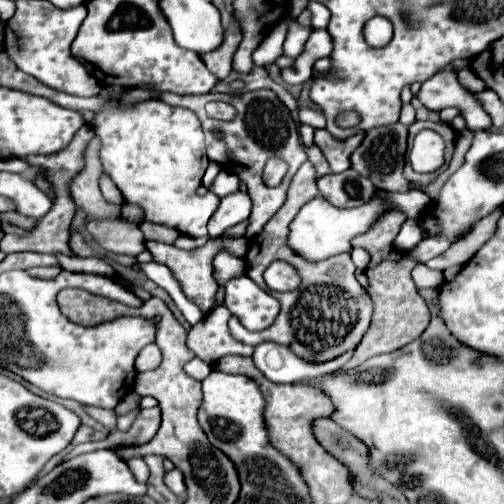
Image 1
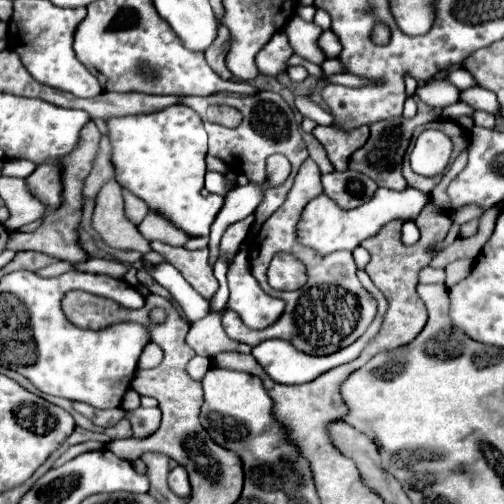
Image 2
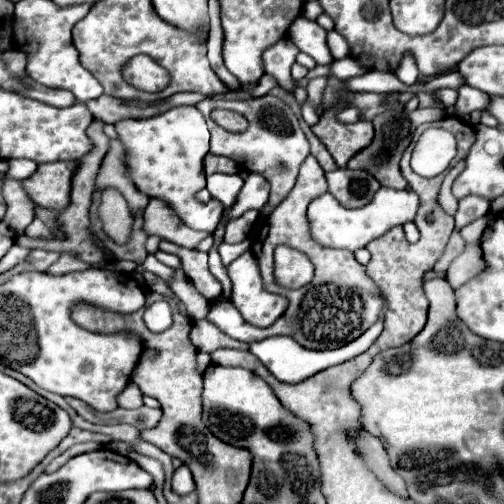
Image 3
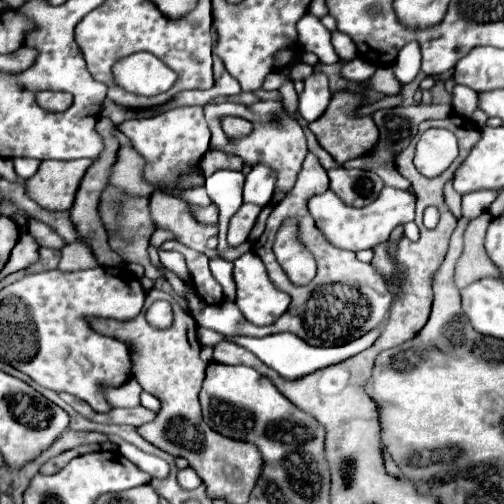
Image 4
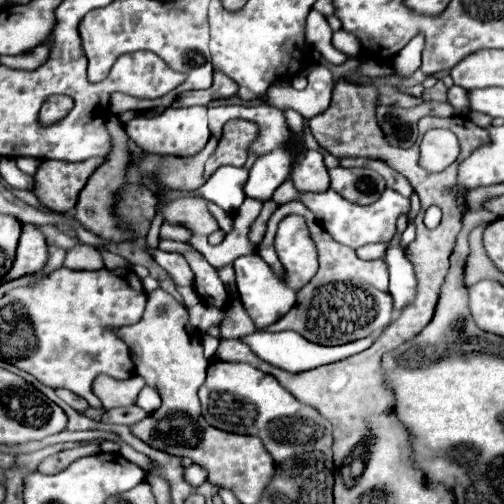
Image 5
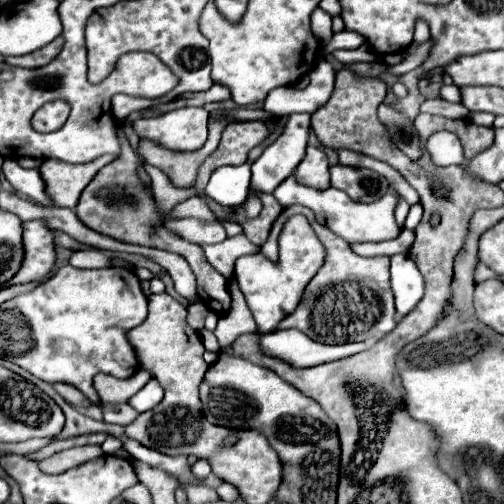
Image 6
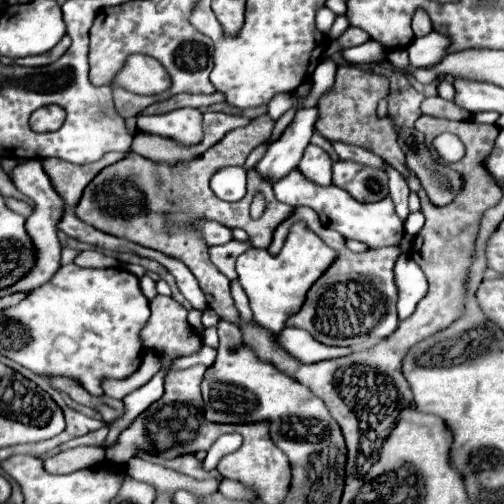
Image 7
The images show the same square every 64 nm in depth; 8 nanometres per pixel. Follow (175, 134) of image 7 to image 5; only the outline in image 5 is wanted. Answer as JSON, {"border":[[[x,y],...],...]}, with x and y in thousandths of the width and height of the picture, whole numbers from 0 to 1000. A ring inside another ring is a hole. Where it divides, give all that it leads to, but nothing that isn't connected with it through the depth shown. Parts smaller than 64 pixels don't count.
{"border":[[[377,210],[377,214],[333,214],[317,230],[290,234],[290,230],[270,230],[258,242],[246,246],[250,266],[274,286],[274,294],[286,306],[317,306],[317,310],[357,310],[373,313],[393,306],[413,274],[413,238],[409,238],[409,210]]]}

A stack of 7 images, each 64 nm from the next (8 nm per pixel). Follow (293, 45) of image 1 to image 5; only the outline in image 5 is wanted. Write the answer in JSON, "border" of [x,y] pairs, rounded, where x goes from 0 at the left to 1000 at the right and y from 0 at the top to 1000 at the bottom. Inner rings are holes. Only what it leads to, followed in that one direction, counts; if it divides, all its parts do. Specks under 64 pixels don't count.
{"border":[[[619,20],[619,24],[611,28],[611,40],[607,40],[607,48],[603,48],[603,67],[607,67],[611,87],[615,87],[623,99],[631,99],[631,103],[647,115],[647,123],[655,123],[655,127],[679,127],[679,123],[690,119],[690,111],[683,111],[679,103],[671,103],[671,99],[659,91],[659,83],[655,83],[659,60],[655,60],[647,36],[643,36],[635,24]]]}

